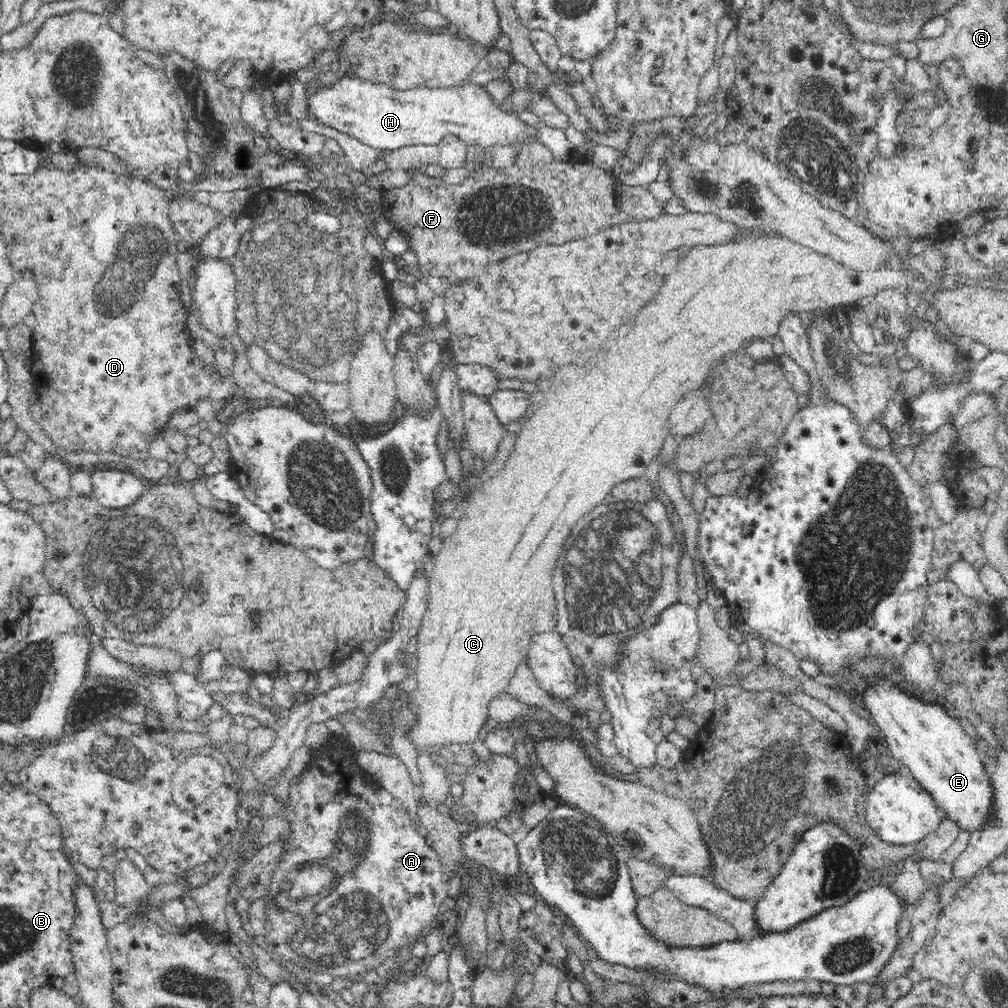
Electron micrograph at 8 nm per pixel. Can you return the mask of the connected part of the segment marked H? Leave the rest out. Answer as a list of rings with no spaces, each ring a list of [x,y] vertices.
[[[347,76],[330,88],[310,95],[308,102],[313,116],[372,148],[396,150],[412,144],[431,146],[437,145],[444,136],[456,136],[478,152],[505,144],[514,150],[522,150],[524,144],[540,143],[540,126],[527,124],[508,114],[502,103],[496,102],[482,84],[469,80],[458,88],[412,87],[398,90]]]

